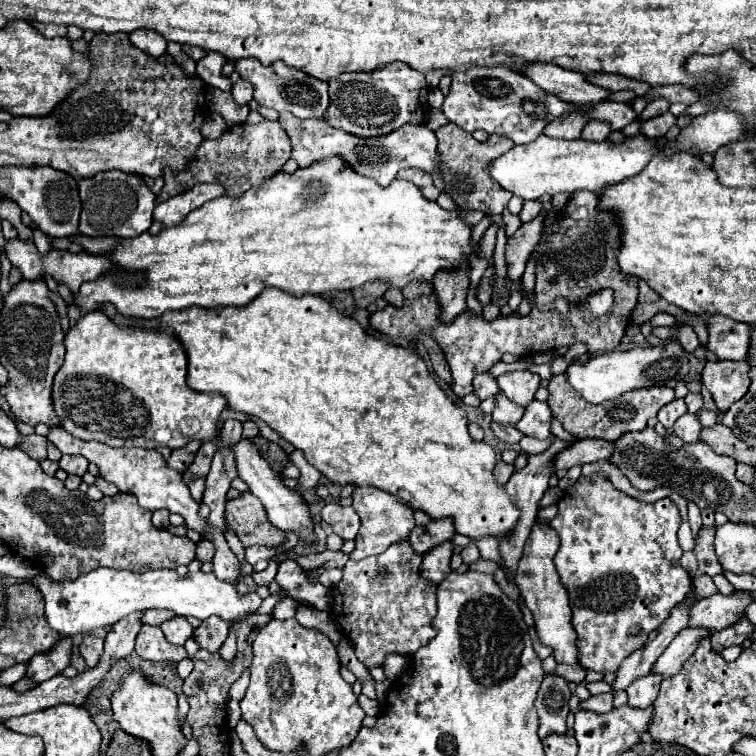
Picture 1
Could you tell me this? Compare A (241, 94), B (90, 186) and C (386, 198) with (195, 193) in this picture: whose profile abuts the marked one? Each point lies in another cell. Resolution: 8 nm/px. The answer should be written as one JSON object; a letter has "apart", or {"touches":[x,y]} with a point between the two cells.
{"A":"apart","B":{"touches":[153,210]},"C":{"touches":[191,211]}}

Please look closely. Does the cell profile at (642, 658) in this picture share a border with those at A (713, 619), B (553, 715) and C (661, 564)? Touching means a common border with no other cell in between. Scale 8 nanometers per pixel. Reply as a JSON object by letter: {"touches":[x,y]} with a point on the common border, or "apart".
{"A":{"touches":[688,615]},"B":"apart","C":{"touches":[648,638]}}

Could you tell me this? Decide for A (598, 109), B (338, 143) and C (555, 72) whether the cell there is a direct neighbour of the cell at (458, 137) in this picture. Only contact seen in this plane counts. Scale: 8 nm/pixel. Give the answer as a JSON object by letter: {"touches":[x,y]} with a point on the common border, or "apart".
{"A":{"touches":[504,135]},"B":{"touches":[438,155]},"C":"apart"}

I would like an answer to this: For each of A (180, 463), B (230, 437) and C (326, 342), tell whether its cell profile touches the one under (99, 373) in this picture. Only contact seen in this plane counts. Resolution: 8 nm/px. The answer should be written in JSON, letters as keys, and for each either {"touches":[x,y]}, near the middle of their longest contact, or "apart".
{"A":{"touches":[188,443]},"B":{"touches":[221,439]},"C":{"touches":[177,341]}}

